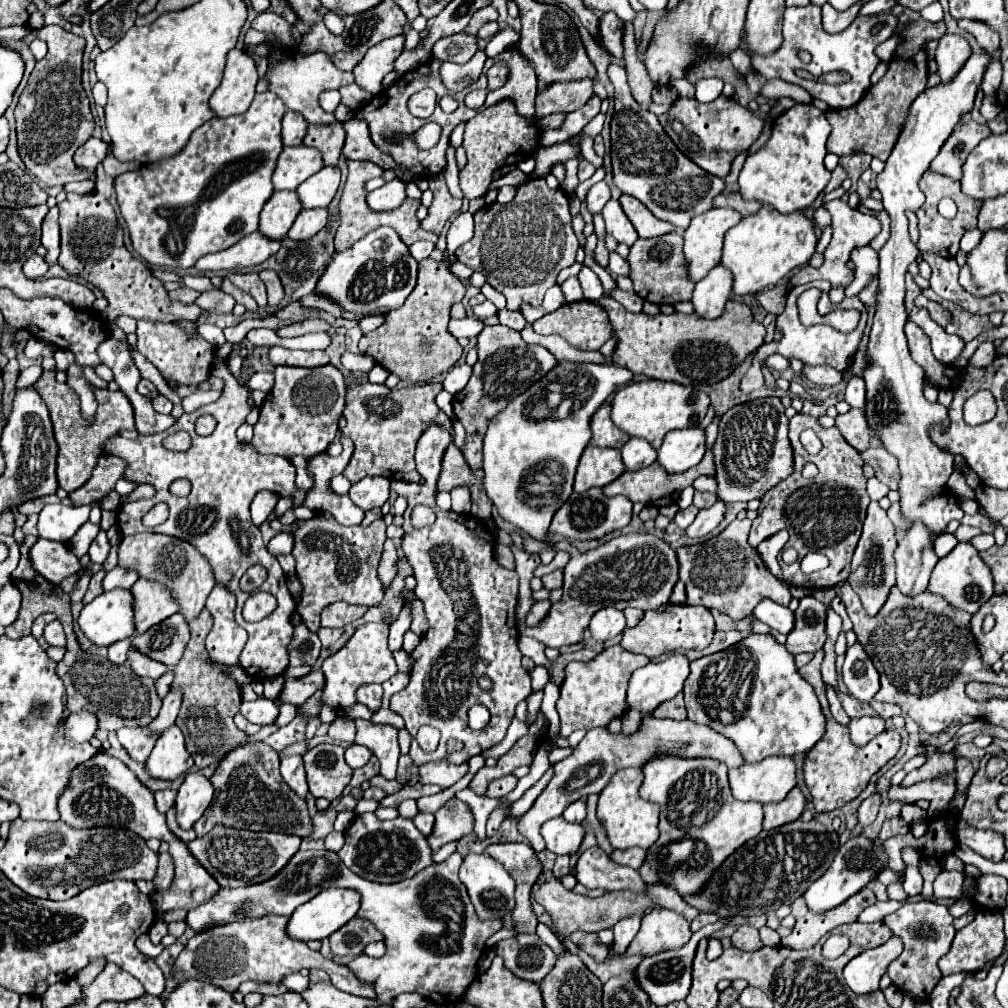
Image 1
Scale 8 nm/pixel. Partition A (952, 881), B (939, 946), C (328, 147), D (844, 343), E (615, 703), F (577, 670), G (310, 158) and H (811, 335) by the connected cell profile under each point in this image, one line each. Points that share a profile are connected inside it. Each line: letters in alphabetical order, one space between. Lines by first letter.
A
B
C
D H
E F
G

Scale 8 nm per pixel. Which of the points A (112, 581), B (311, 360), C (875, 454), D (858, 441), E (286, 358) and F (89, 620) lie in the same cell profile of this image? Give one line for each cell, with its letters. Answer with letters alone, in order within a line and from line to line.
A
B E
C
D
F

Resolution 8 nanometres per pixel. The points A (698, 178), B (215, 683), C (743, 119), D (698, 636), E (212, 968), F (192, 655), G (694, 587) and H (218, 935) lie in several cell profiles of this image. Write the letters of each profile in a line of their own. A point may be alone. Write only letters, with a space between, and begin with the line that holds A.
A
B F
C
D
E H
G

